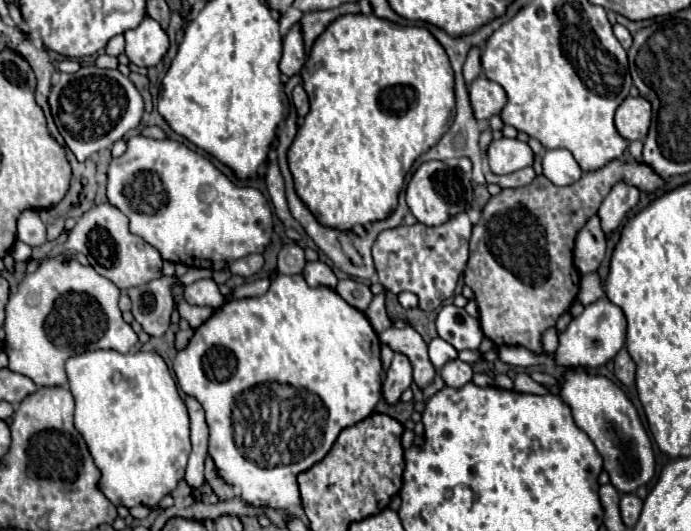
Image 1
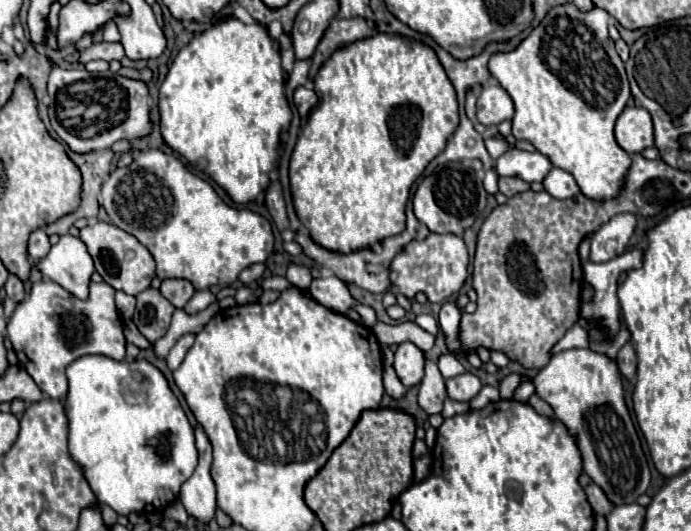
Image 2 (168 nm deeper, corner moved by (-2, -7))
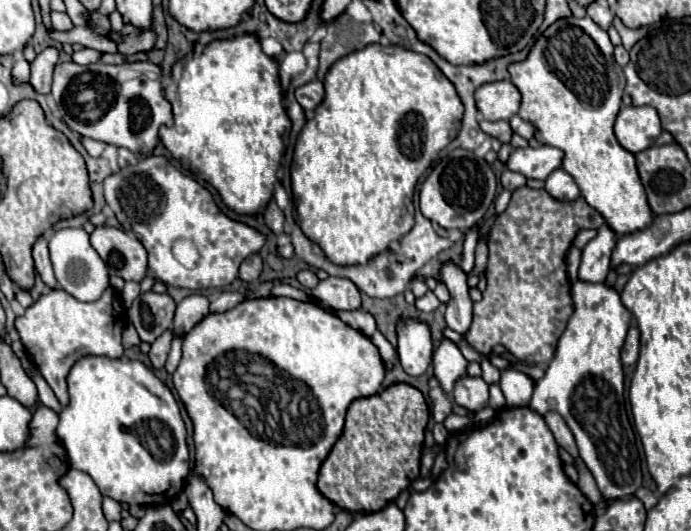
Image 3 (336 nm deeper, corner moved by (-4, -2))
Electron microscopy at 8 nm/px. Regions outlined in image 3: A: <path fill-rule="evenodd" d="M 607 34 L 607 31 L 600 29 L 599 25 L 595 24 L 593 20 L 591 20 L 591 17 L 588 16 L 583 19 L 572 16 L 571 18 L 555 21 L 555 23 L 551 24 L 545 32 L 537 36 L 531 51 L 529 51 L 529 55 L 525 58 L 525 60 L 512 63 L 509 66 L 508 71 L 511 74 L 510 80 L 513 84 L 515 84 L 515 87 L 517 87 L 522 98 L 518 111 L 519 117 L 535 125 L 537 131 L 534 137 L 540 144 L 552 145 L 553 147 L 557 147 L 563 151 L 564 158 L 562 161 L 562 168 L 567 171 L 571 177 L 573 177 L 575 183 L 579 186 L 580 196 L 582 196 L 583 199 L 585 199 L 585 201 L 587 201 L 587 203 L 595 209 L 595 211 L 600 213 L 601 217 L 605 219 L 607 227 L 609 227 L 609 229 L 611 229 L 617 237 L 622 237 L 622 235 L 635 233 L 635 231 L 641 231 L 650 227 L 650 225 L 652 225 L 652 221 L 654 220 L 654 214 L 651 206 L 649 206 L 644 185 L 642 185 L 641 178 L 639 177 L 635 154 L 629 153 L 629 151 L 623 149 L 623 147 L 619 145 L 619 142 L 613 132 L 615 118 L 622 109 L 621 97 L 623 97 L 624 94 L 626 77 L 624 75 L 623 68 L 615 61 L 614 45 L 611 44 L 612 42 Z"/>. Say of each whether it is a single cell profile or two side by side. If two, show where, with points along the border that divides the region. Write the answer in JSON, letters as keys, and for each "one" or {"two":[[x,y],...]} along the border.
{"A":"one"}

